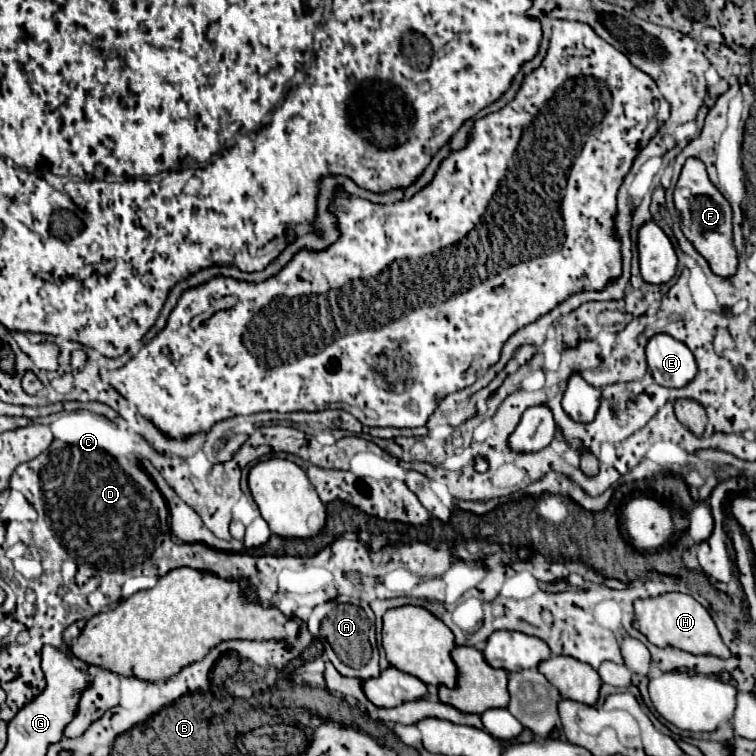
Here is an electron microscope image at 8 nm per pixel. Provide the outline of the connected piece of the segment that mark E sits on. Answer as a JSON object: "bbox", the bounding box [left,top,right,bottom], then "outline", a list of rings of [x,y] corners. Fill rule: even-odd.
{"bbox":[647,335,697,387],"outline":[[[655,335],[649,339],[647,363],[655,383],[663,387],[685,387],[697,375],[697,363],[685,343],[669,335]]]}

